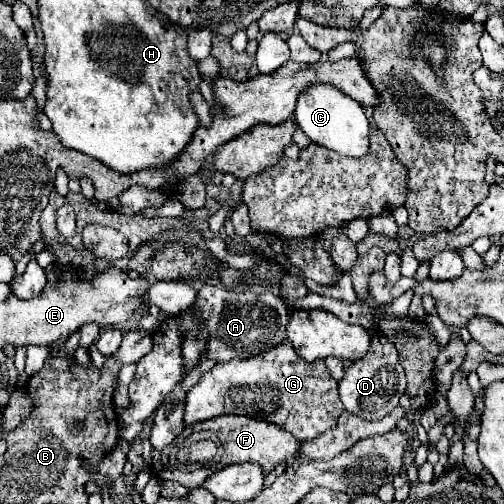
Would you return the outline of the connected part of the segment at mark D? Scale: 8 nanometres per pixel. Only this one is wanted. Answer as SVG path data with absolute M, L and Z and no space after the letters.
M376 333L372 337L368 355L364 355L364 359L360 359L360 361L354 361L346 369L346 373L338 385L340 385L340 399L350 413L354 413L366 421L384 419L398 405L398 399L406 391L404 367L400 363L400 355L396 351L394 343L386 335Z

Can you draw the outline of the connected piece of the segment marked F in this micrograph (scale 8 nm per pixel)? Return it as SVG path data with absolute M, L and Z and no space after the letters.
M220 415L220 417L214 417L214 419L202 421L194 427L190 427L190 433L192 431L204 431L204 429L216 431L218 441L224 447L224 455L220 459L222 467L228 467L228 465L234 465L234 463L258 463L262 467L264 475L272 473L278 463L288 463L288 461L296 459L298 451L300 451L300 445L302 445L292 433L284 431L282 427L278 427L274 423L268 423L264 419L244 417L244 415Z

